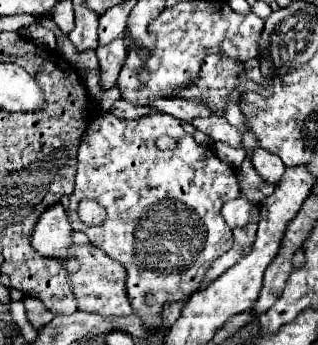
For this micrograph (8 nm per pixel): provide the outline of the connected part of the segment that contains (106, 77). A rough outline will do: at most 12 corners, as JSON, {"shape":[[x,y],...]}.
{"shape":[[124,39],[96,49],[100,87],[116,85],[126,59]]}

